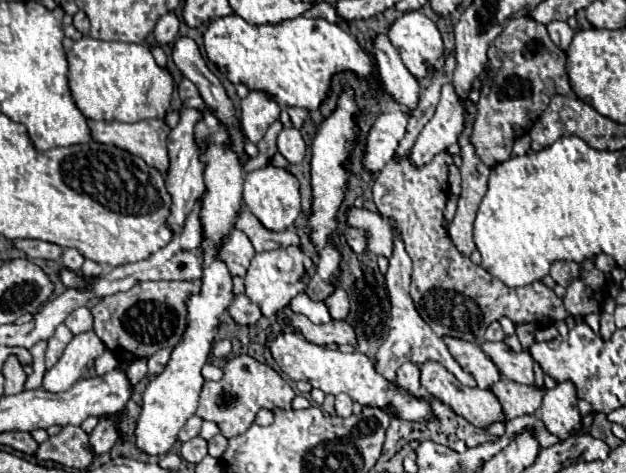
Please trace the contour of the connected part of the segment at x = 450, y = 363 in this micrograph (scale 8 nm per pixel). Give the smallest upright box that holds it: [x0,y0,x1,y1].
[376,233,476,387]

